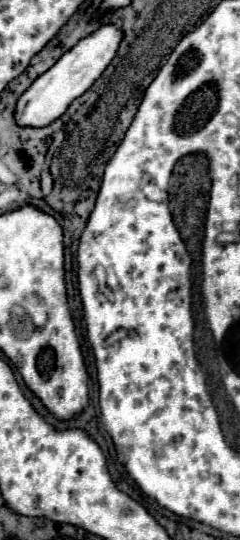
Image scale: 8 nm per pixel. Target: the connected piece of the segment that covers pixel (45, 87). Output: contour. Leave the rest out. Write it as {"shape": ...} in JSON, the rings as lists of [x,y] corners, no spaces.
{"shape":[[[104,23],[94,33],[80,39],[70,51],[66,51],[46,73],[42,73],[18,99],[16,107],[16,121],[26,123],[28,127],[46,127],[46,123],[52,123],[60,115],[64,115],[66,107],[80,97],[84,91],[90,89],[90,85],[102,75],[102,71],[110,65],[114,59],[120,41],[124,39],[124,31],[116,25]]]}

